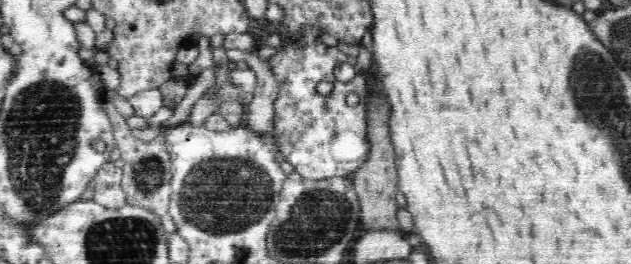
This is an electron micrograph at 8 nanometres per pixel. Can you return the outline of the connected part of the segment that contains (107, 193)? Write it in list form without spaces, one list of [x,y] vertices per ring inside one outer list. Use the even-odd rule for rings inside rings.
[[[106,161],[98,170],[97,175],[93,178],[94,188],[93,201],[105,205],[106,208],[119,207],[126,202],[125,189],[121,187],[123,169],[118,168],[112,161]]]

